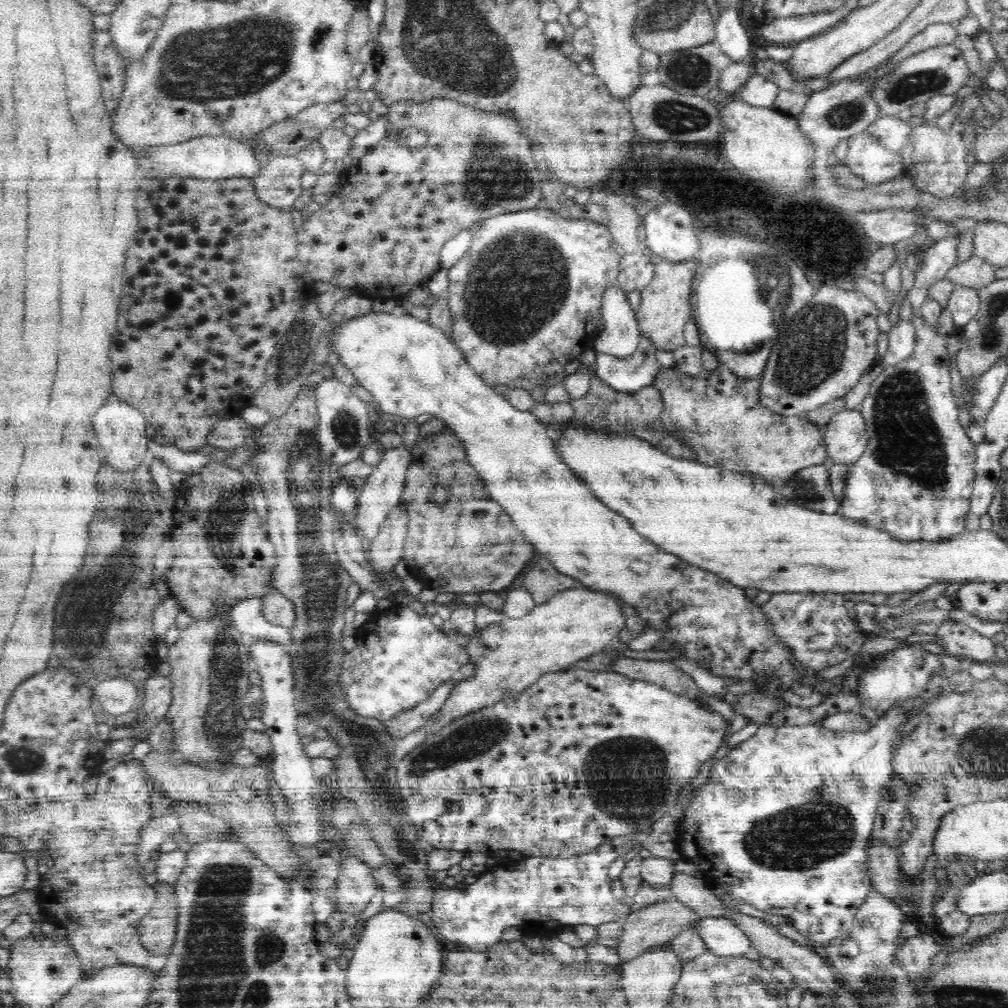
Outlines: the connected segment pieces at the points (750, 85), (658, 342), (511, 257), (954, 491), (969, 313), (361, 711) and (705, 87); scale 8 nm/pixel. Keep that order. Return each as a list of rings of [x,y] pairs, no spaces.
[[[753,73],[751,78],[738,90],[736,97],[751,106],[774,109],[774,102],[779,92],[779,87],[772,80]]]
[[[694,258],[686,260],[686,262],[670,262],[662,259],[659,264],[655,264],[655,273],[648,286],[641,290],[641,301],[635,313],[638,328],[641,336],[649,338],[649,341],[660,350],[674,351],[676,348],[687,344],[683,332],[686,323],[693,318],[691,296],[693,295],[694,283],[698,277],[696,275],[697,266],[697,261]]]
[[[539,207],[488,218],[474,227],[472,233],[470,248],[448,269],[450,284],[446,296],[454,314],[451,339],[488,386],[508,385],[511,380],[525,378],[544,388],[541,385],[544,378],[562,370],[594,344],[603,324],[603,292],[616,282],[620,260],[626,252],[604,225],[563,218]]]
[[[920,314],[912,322],[915,330],[915,349],[912,358],[884,367],[871,384],[861,404],[861,413],[868,431],[864,454],[849,466],[844,496],[839,514],[858,524],[885,530],[892,538],[912,542],[936,542],[954,538],[966,532],[966,514],[970,509],[975,478],[976,443],[968,437],[958,422],[957,399],[952,394],[950,354],[946,336],[936,331]]]
[[[956,286],[950,294],[947,309],[950,310],[954,324],[963,329],[968,322],[974,320],[980,308],[980,297],[977,289]]]
[[[399,601],[389,614],[382,615],[376,621],[369,621],[359,630],[356,646],[350,652],[344,652],[344,662],[338,680],[343,687],[343,698],[352,710],[362,717],[386,721],[427,700],[438,686],[453,680],[454,674],[468,662],[471,660],[465,647],[450,640],[435,627],[431,618],[420,616],[411,610],[405,601]]]
[[[716,42],[695,46],[684,50],[674,50],[659,55],[660,65],[656,71],[656,81],[658,84],[676,89],[683,96],[700,96],[707,98],[710,90],[718,86],[722,70],[728,68],[733,63],[727,54],[724,54]]]

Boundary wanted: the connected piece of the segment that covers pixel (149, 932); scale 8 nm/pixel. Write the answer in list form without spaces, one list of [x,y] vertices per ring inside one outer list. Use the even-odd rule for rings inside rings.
[[[152,884],[160,892],[158,906],[141,918],[138,936],[142,945],[154,956],[169,956],[175,943],[178,911],[174,906],[175,890],[171,884]]]

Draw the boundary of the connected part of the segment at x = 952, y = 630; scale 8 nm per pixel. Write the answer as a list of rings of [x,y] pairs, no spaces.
[[[946,620],[940,624],[935,634],[935,643],[948,655],[957,658],[968,657],[972,661],[992,663],[996,647],[990,637],[985,637],[956,620]]]

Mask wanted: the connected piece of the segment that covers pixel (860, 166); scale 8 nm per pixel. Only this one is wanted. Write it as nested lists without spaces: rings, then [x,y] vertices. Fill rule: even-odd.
[[[868,132],[853,135],[848,146],[850,172],[862,177],[867,183],[882,184],[905,174],[901,154],[892,152],[880,145]]]

